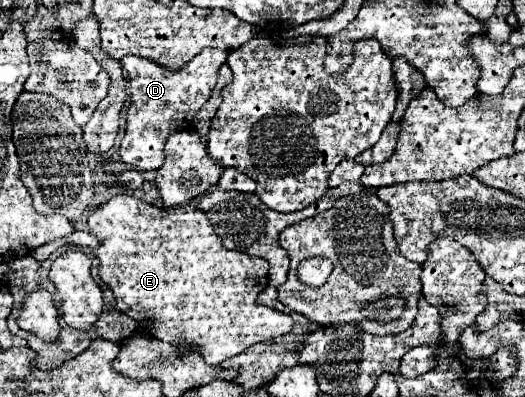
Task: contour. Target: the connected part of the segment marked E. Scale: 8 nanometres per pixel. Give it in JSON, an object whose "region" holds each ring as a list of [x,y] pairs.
{"region":[[[120,194],[96,206],[88,216],[90,232],[100,240],[94,256],[100,260],[100,278],[108,284],[116,298],[116,308],[138,322],[142,330],[164,342],[186,342],[204,356],[208,364],[218,364],[238,356],[256,342],[268,342],[288,334],[294,320],[274,308],[256,302],[258,294],[268,286],[268,262],[258,256],[230,252],[216,238],[206,214],[192,206],[172,206],[172,210],[156,208],[136,196]]]}

